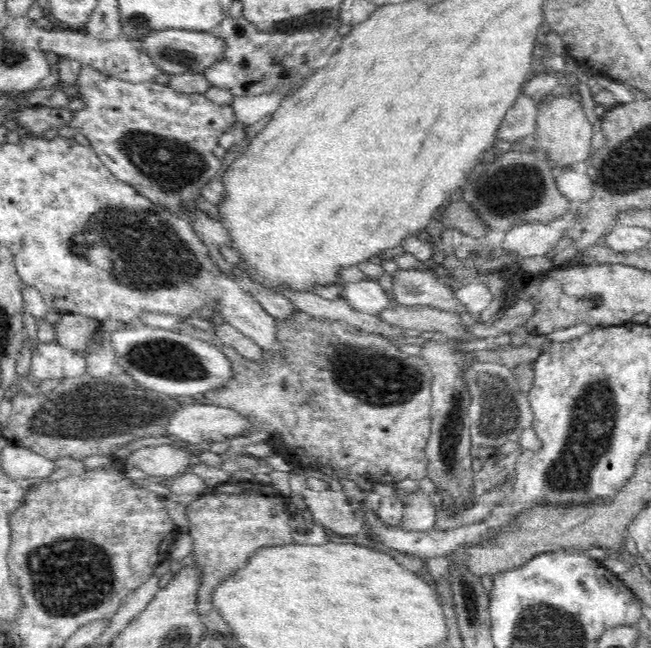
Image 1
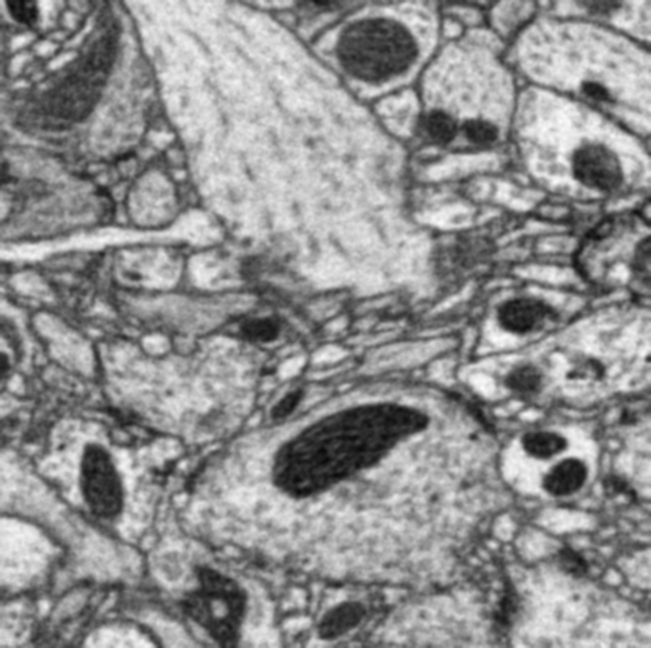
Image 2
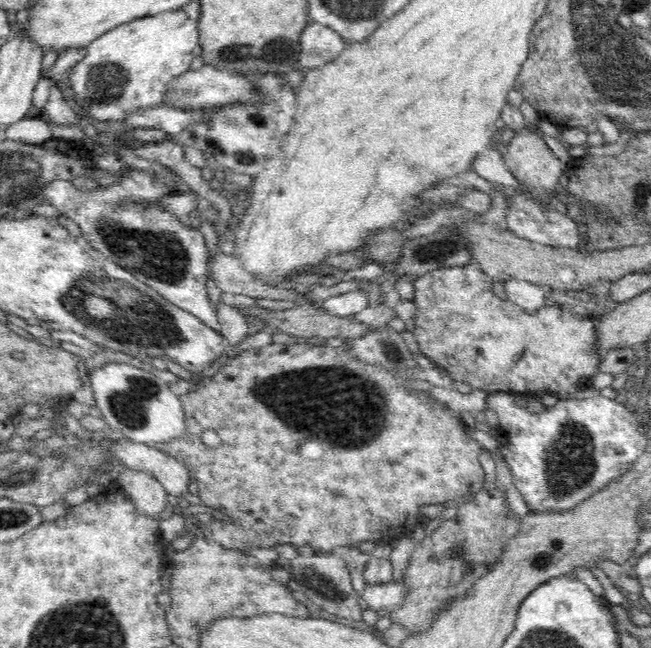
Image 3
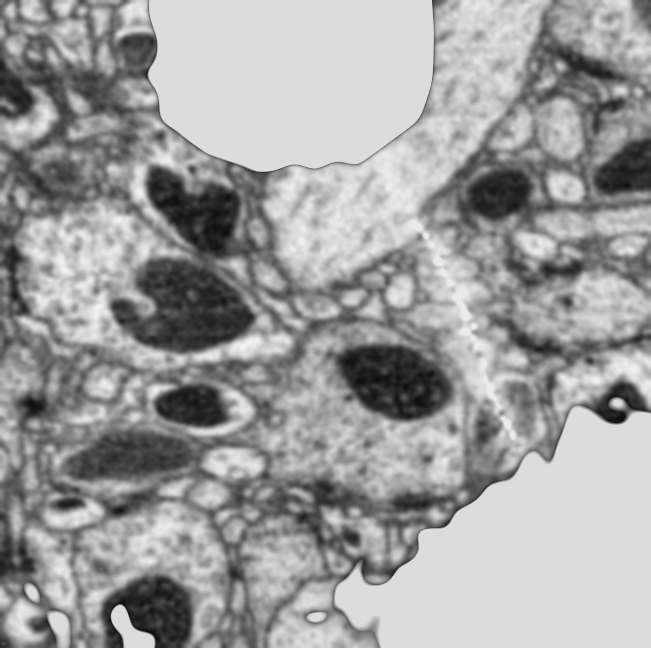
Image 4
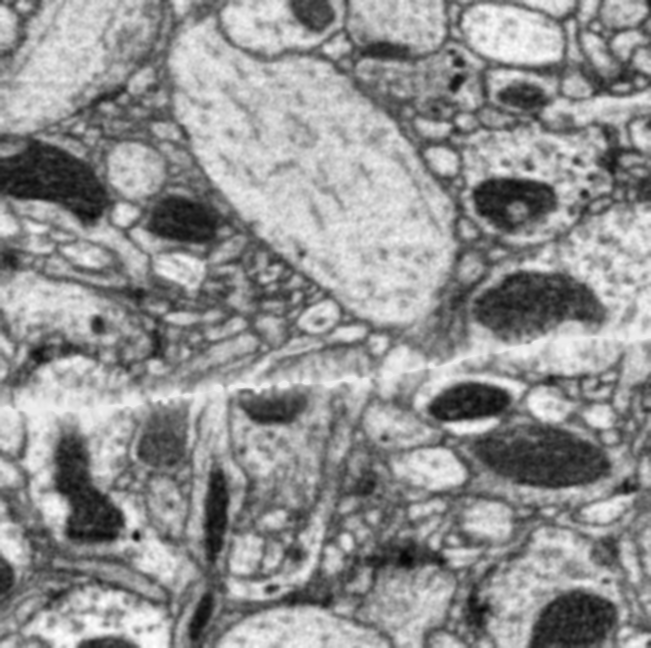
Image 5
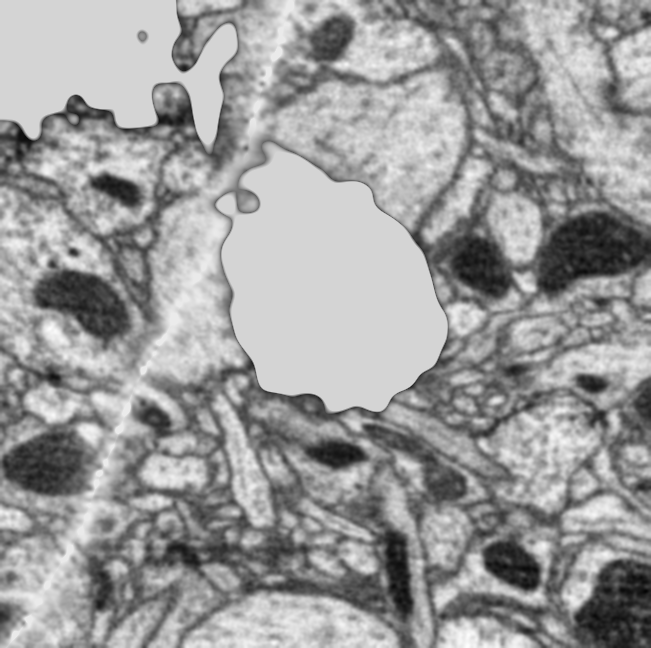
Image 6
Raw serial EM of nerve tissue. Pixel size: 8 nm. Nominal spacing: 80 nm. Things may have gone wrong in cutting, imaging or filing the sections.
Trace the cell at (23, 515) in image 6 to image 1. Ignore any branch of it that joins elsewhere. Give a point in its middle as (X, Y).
(18, 463)

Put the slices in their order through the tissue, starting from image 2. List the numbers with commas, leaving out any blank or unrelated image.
2, 3, 4, 1, 5, 6

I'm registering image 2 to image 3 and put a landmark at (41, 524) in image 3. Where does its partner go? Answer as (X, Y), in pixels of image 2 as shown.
(636, 605)

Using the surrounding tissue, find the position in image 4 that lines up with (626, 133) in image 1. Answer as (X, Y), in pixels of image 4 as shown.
(620, 132)

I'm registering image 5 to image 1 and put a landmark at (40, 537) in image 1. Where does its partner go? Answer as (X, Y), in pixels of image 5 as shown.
(601, 591)

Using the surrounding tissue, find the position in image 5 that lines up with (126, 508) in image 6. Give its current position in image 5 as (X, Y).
(465, 513)

